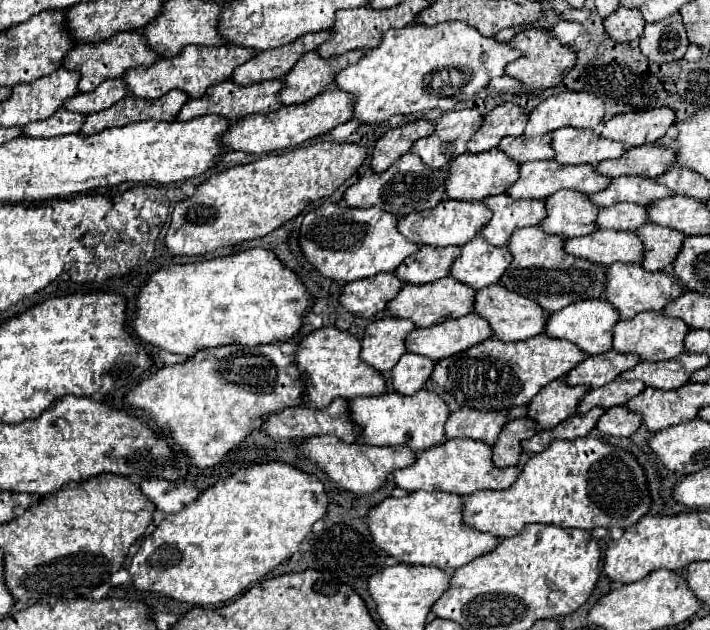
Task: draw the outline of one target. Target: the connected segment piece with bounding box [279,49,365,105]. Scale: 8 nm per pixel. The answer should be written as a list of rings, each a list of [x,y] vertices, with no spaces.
[[[317,51],[307,53],[291,73],[285,77],[285,89],[279,93],[279,101],[283,105],[295,105],[311,101],[311,97],[321,95],[327,91],[327,87],[335,81],[335,73],[345,69],[347,65],[359,61],[365,53],[351,51],[337,57],[321,57]]]

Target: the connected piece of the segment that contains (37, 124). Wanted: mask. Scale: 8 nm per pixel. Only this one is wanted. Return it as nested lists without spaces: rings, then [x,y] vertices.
[[[59,109],[59,113],[53,113],[47,121],[33,121],[31,125],[25,125],[23,131],[25,137],[55,137],[55,135],[79,133],[83,123],[85,123],[85,115]]]

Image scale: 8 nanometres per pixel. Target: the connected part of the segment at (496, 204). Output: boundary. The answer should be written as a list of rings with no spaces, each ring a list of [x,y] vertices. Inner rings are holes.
[[[507,193],[487,197],[485,205],[493,211],[493,219],[483,227],[481,235],[491,245],[507,245],[513,231],[539,225],[547,217],[543,203],[543,199],[513,199]]]

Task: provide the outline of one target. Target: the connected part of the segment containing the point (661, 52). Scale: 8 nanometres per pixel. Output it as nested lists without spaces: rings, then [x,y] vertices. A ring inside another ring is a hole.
[[[673,13],[655,23],[645,23],[643,37],[639,39],[641,53],[655,63],[681,59],[687,51],[687,45],[689,41],[679,13]]]

